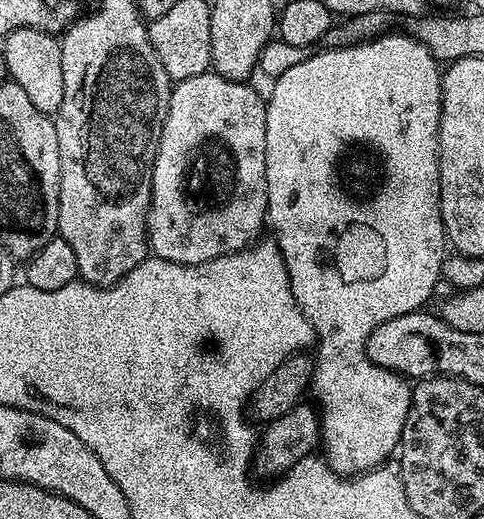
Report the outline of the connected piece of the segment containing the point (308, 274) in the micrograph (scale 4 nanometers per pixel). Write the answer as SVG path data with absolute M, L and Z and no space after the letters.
M395 30L386 36L378 36L375 40L370 40L364 44L357 46L349 46L348 48L338 48L337 50L329 50L328 52L316 51L305 62L297 62L297 66L293 66L289 70L285 70L285 74L274 77L271 88L271 96L267 100L267 129L265 130L265 182L267 183L267 218L266 223L269 228L272 228L273 239L278 244L281 254L283 255L283 265L289 274L289 286L293 290L293 298L297 298L299 309L305 314L305 318L309 318L309 322L315 331L317 341L317 349L319 348L319 356L314 357L315 362L315 378L313 381L313 396L319 399L317 403L318 411L321 413L321 452L325 457L328 466L340 476L350 478L367 472L371 468L378 468L392 459L393 453L398 449L399 439L403 433L405 426L405 418L409 414L409 406L411 405L411 390L412 385L408 383L404 377L398 372L390 372L376 364L367 357L367 339L369 334L373 334L373 330L377 330L377 326L381 326L381 322L385 322L389 318L397 318L401 314L409 314L410 312L418 312L424 307L423 304L435 292L435 287L441 284L443 275L443 262L445 259L445 233L443 230L443 219L441 218L441 210L439 209L439 123L441 122L441 98L443 91L441 90L441 75L440 61L433 58L433 54L429 54L429 50L425 50L425 46L421 42L417 42L404 34L402 31Z

